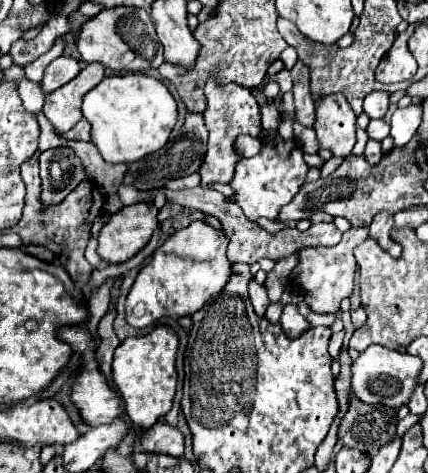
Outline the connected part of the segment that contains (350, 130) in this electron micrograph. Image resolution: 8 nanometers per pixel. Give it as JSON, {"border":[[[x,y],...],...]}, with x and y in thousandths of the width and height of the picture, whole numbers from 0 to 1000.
{"border":[[[766,201],[738,214],[738,260],[748,315],[776,319],[780,332],[813,332],[832,302],[832,243],[799,201]]]}

